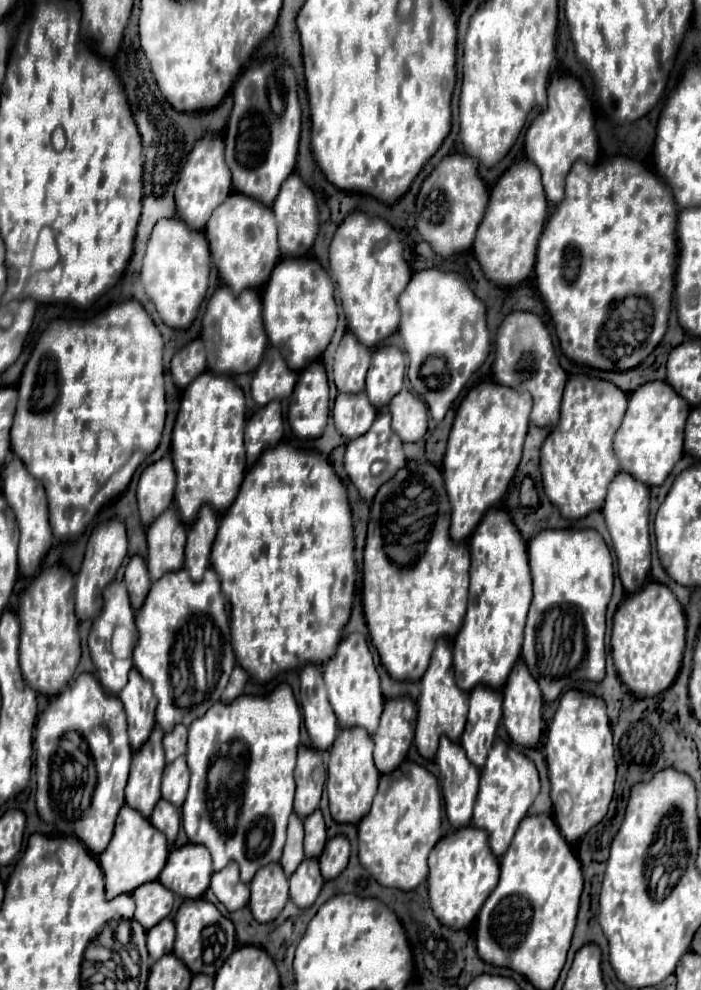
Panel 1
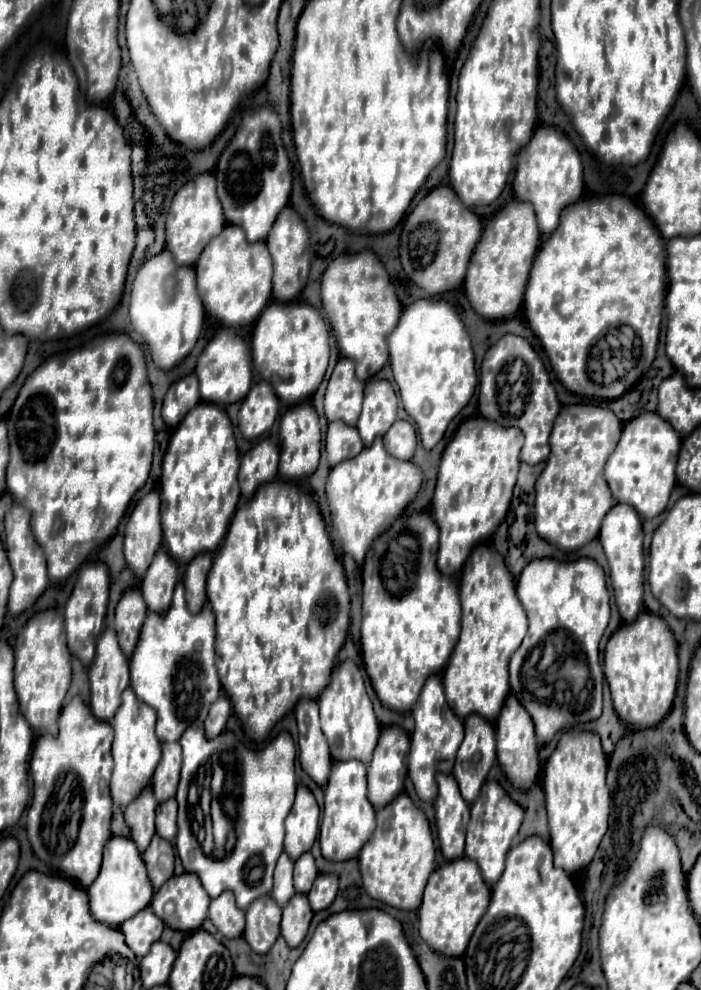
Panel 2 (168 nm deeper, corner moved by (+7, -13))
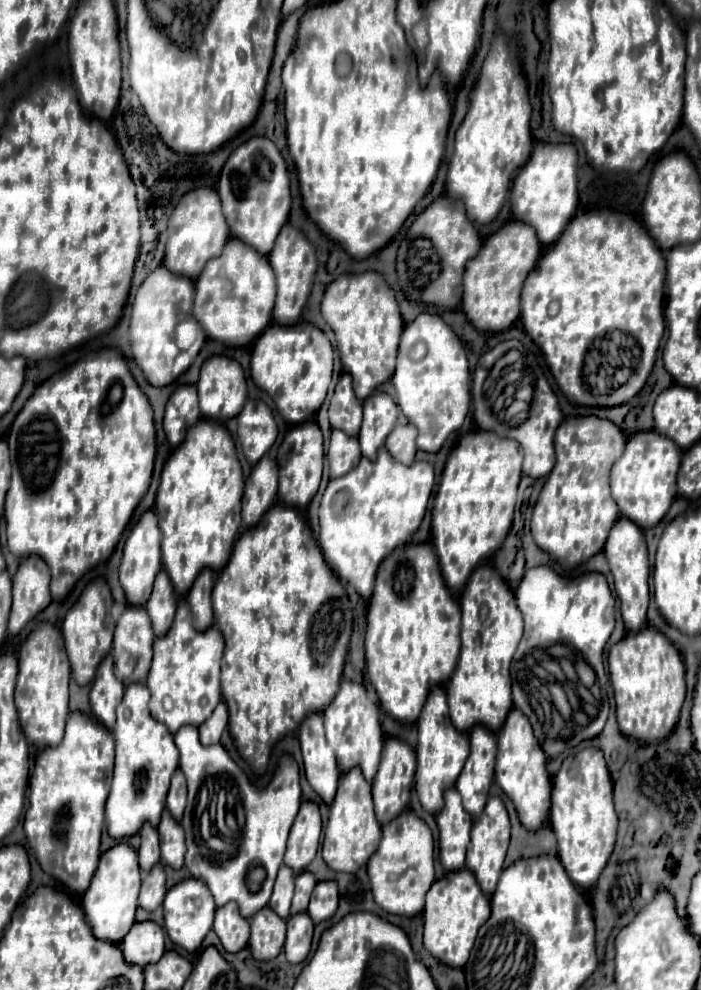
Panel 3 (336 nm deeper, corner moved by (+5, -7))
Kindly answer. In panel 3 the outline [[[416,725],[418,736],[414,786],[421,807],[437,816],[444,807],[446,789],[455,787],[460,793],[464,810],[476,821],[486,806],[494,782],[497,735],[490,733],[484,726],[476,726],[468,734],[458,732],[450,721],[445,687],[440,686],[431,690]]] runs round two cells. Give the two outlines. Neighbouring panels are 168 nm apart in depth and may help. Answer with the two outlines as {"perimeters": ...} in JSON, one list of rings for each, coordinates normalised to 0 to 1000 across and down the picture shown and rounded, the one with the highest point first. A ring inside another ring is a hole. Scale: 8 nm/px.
{"perimeters":[[[[635,694],[618,695],[595,727],[595,755],[592,797],[596,809],[605,819],[621,824],[633,815],[636,797],[649,795],[649,790],[670,763],[668,741],[653,739],[642,728],[642,720]]],[[[679,733],[668,740],[668,746],[670,763],[649,790],[649,797],[656,801],[662,818],[679,829],[693,814],[705,790],[709,742],[690,733]]]]}

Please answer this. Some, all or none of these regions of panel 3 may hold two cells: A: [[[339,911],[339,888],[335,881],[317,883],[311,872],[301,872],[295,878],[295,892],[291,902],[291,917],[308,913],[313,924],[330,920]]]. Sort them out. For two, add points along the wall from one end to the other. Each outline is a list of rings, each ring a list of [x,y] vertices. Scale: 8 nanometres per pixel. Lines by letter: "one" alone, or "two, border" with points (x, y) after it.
A: two, border (317, 883), (312, 890), (307, 912)

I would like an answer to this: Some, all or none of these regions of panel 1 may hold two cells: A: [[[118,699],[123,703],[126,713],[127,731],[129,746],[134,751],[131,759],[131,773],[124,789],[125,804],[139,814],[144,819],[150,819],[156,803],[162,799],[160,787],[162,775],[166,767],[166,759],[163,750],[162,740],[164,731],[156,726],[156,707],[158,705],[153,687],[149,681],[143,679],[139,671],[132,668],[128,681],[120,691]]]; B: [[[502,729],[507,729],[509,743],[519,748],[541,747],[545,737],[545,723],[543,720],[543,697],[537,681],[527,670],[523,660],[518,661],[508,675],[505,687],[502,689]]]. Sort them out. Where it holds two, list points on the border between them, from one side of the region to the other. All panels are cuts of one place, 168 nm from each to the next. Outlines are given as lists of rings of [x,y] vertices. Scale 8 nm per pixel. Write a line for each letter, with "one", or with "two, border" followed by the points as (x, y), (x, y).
A: two, border (155, 725), (146, 741), (134, 752)
B: one

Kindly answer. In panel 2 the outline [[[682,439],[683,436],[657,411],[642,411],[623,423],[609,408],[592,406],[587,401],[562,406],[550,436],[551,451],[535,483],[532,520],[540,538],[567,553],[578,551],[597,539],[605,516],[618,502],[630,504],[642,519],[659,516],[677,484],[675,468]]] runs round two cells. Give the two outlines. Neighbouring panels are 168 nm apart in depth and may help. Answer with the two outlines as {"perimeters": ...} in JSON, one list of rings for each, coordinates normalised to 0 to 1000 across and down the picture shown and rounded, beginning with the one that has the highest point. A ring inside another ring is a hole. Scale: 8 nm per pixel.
{"perimeters":[[[[837,405],[800,411],[785,440],[786,456],[763,488],[759,525],[772,544],[809,559],[825,557],[843,545],[852,544],[863,521],[877,511],[876,502],[862,482],[862,470],[884,445],[887,432],[889,426],[869,412],[845,410]]],[[[916,415],[889,427],[884,445],[862,470],[862,482],[877,508],[899,509],[916,524],[940,521],[966,489],[963,473],[973,443],[937,415]]]]}

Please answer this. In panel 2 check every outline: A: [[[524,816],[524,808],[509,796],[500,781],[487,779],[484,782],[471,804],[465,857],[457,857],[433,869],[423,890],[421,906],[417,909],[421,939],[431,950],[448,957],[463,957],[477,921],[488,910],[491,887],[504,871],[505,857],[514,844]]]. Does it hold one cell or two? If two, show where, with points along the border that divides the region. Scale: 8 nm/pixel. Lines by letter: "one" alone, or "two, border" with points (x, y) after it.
A: two, border (465, 857), (470, 858), (476, 864), (483, 880), (490, 887)

